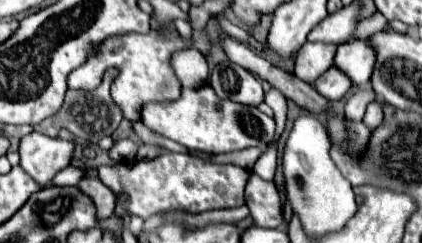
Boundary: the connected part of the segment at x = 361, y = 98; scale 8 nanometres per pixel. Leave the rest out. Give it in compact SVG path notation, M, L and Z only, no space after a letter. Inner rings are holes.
M362 87L356 95L352 95L346 103L346 119L350 121L362 121L366 105L374 101L374 91L370 87Z

